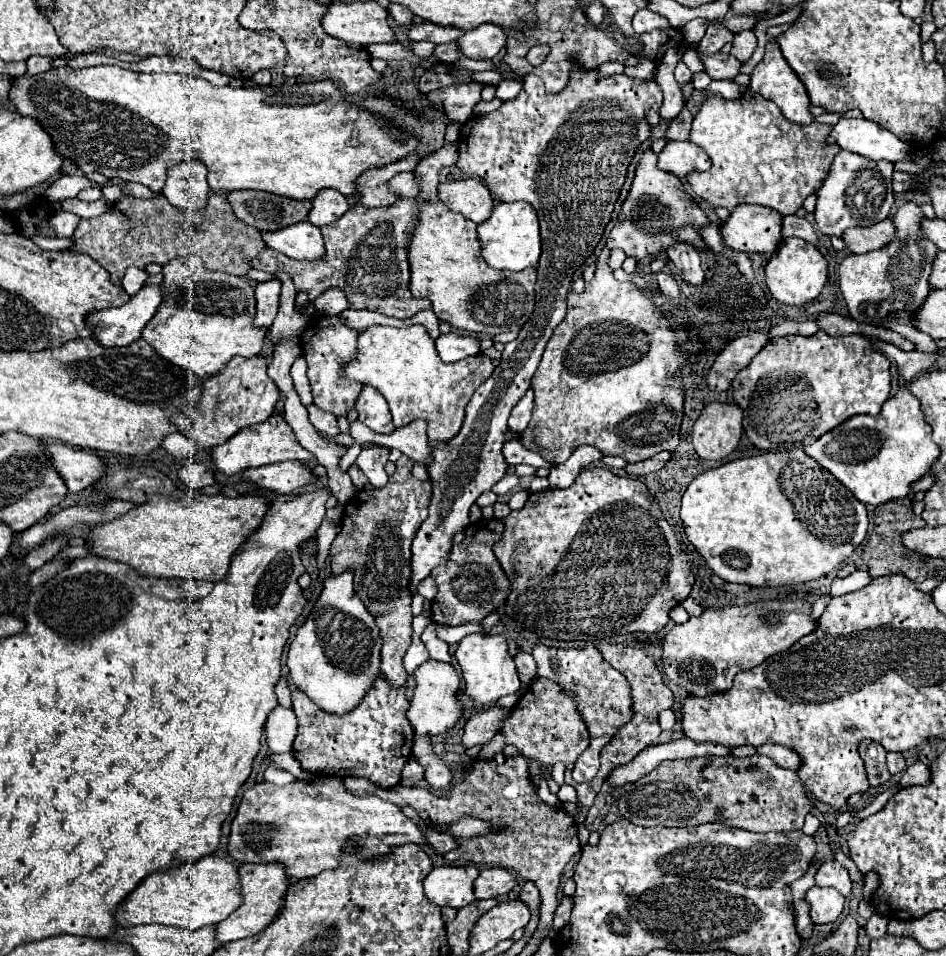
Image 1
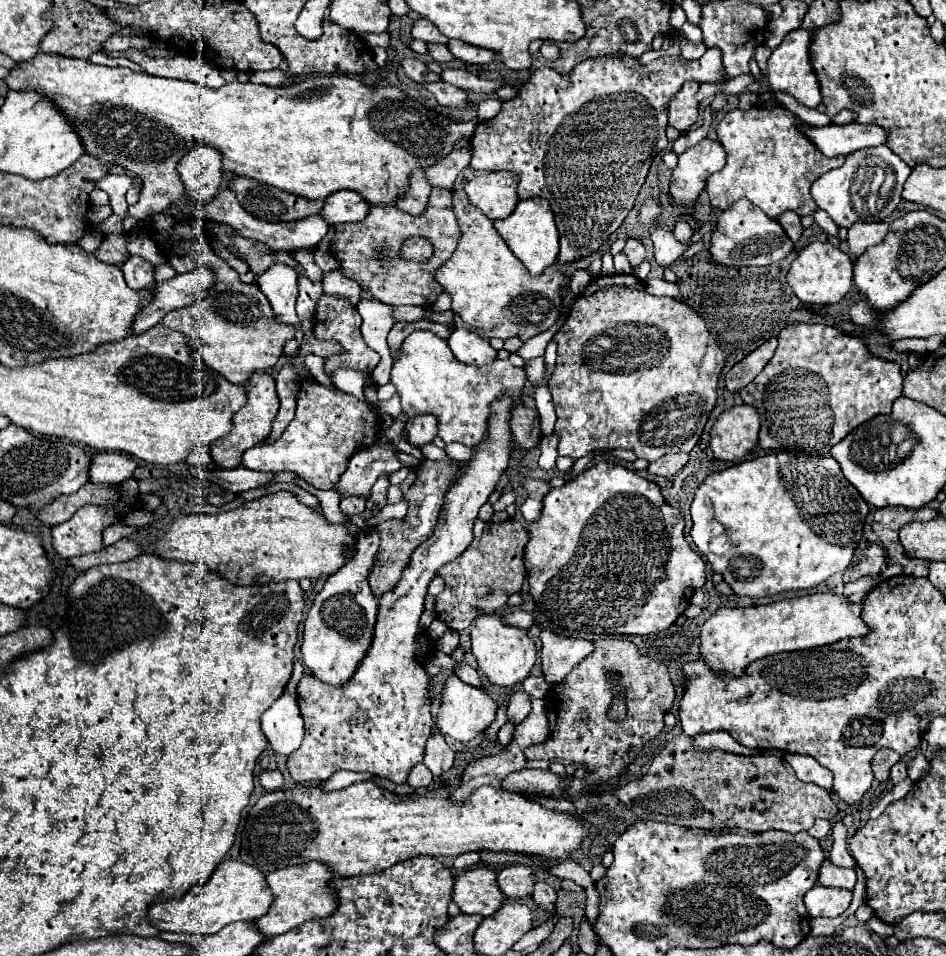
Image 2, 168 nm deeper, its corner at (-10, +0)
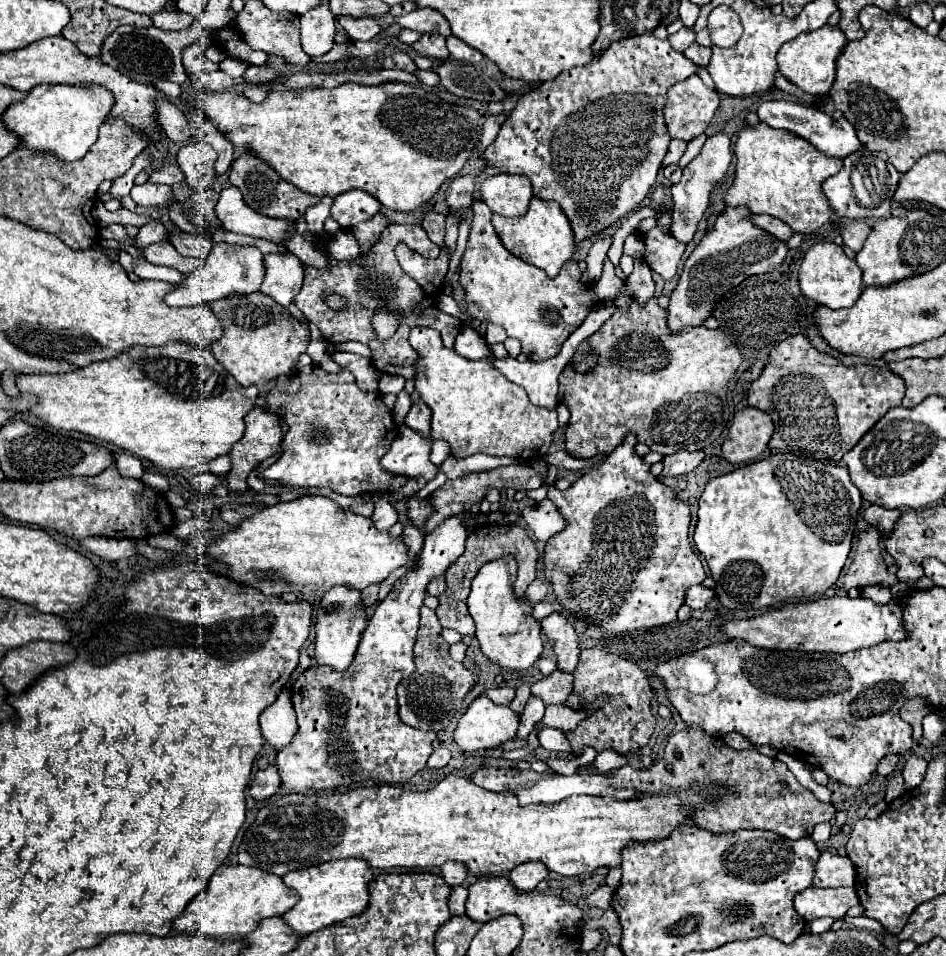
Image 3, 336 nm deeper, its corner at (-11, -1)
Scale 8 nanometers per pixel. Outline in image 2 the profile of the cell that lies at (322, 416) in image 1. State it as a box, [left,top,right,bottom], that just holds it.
[243,379,381,489]

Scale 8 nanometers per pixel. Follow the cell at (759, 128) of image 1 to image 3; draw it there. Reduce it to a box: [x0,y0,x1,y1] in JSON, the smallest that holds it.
[726,122,842,234]

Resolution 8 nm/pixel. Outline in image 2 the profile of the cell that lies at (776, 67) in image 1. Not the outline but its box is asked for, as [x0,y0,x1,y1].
[767,29,821,109]

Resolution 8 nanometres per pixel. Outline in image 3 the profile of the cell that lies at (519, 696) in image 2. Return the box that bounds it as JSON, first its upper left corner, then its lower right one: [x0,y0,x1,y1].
[532,670,574,704]

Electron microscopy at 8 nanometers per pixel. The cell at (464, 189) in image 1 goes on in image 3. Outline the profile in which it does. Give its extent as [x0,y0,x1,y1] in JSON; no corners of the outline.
[480,174,532,216]

